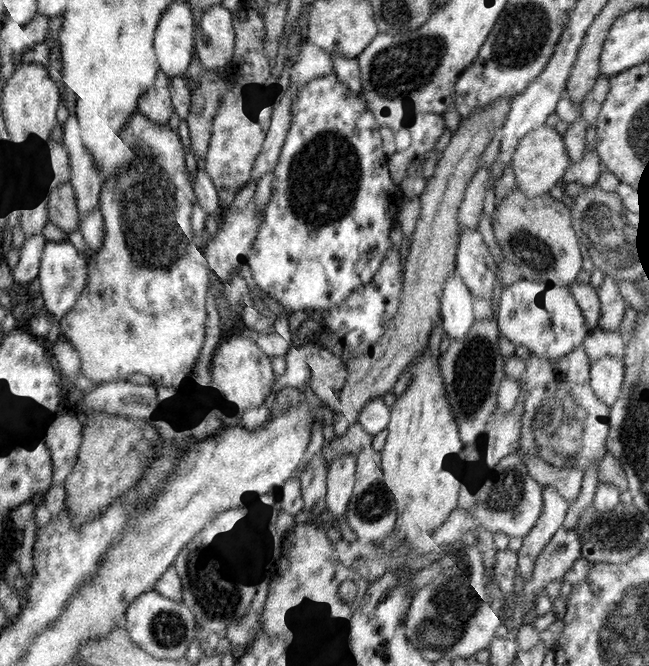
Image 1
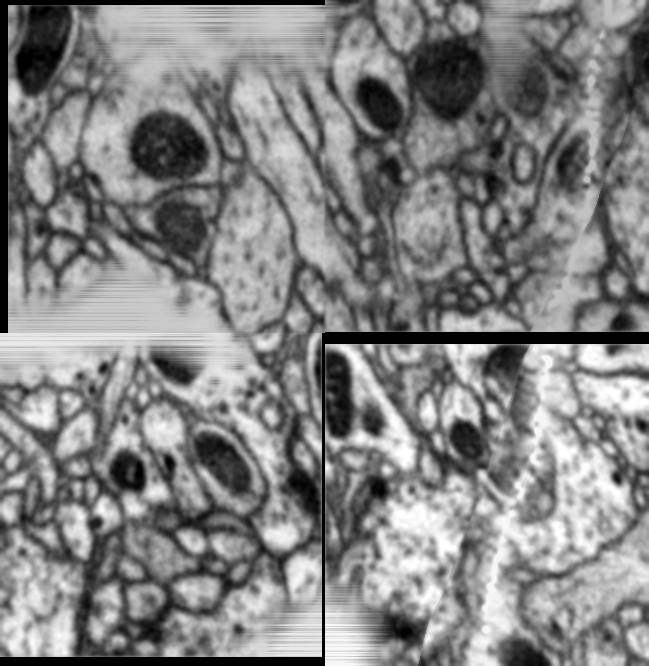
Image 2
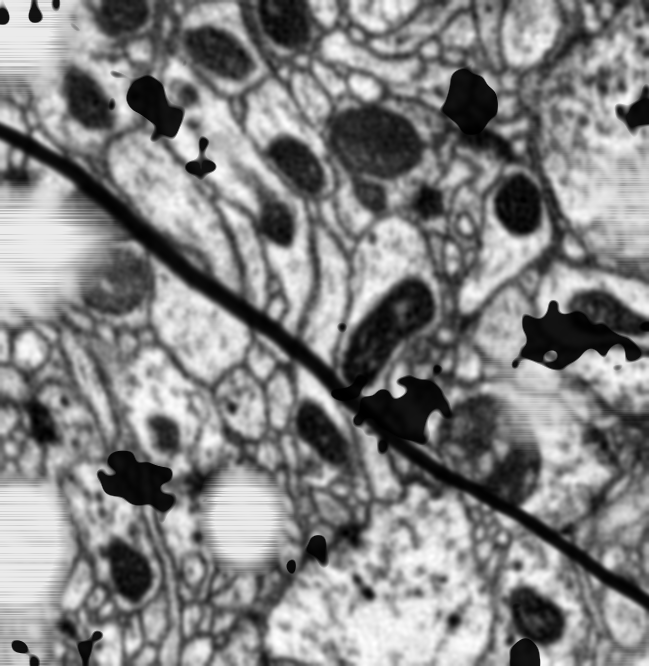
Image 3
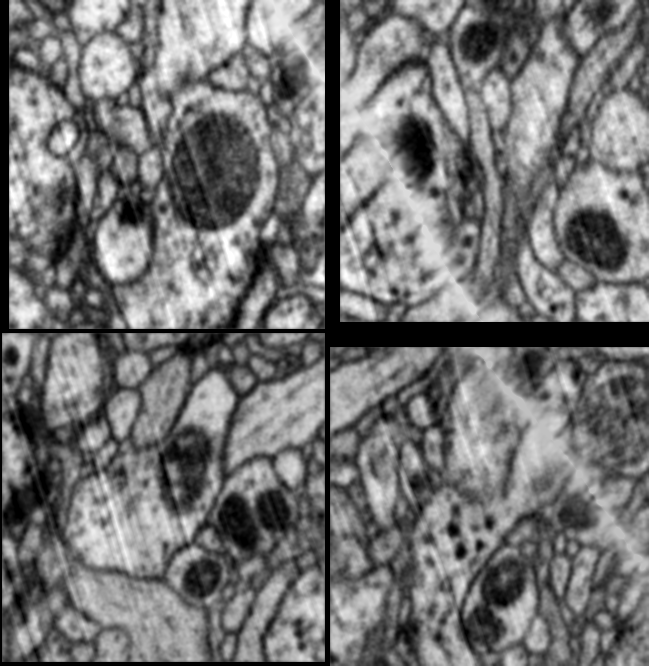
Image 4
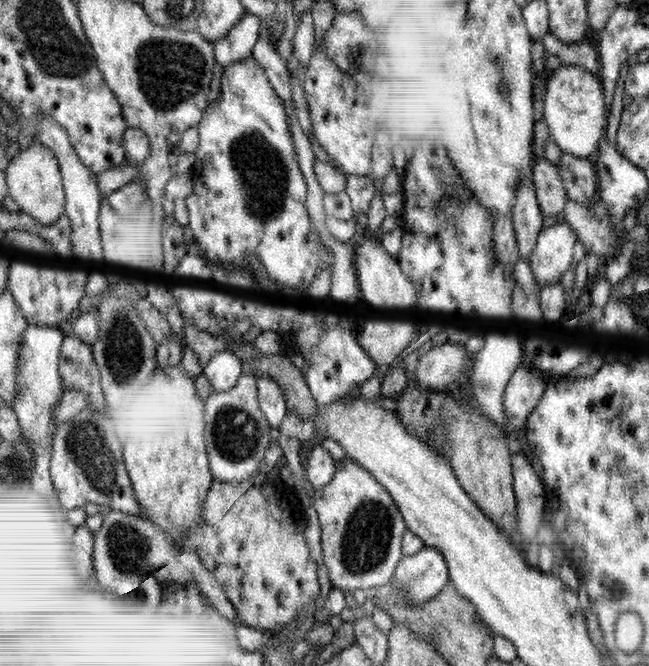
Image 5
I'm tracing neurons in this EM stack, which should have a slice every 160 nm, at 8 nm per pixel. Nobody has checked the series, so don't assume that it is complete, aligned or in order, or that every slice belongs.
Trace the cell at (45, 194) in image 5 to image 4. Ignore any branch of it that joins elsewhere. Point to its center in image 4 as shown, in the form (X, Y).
(620, 136)

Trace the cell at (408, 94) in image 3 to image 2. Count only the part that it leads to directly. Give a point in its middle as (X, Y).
(548, 31)

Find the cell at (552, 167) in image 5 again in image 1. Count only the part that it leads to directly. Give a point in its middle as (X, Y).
(63, 211)

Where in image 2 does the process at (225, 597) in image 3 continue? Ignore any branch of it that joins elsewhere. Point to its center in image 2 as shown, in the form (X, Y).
(228, 547)

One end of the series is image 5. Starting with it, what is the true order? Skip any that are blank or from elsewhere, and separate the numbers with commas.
5, 1, 4, 2, 3

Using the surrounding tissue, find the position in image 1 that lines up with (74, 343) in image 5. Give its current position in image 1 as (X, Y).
(512, 382)

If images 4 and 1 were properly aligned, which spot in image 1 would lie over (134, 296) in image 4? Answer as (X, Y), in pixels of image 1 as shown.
(83, 327)

